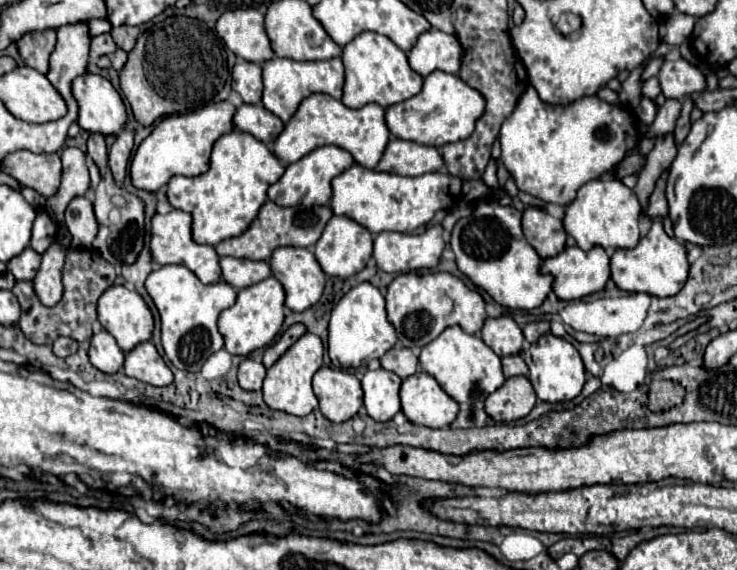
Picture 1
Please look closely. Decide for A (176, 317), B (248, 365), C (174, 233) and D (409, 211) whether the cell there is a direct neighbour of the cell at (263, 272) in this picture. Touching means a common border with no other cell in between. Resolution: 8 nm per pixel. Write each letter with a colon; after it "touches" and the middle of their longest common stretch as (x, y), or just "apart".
A: touches (230, 285)
B: apart
C: touches (221, 268)
D: apart

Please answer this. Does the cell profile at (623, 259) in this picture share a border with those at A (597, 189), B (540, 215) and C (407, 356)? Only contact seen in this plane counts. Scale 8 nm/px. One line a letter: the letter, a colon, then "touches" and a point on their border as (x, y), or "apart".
A: touches (626, 248)
B: apart
C: apart

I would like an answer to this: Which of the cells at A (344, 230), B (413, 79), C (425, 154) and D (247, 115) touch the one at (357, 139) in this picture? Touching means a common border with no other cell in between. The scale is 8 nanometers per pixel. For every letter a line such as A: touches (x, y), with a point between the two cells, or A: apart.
A: apart
B: touches (363, 105)
C: touches (383, 153)
D: touches (277, 136)

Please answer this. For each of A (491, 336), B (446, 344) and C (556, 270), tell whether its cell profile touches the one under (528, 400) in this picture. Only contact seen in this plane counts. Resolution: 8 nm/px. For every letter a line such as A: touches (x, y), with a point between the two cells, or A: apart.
A: apart
B: touches (495, 390)
C: apart

